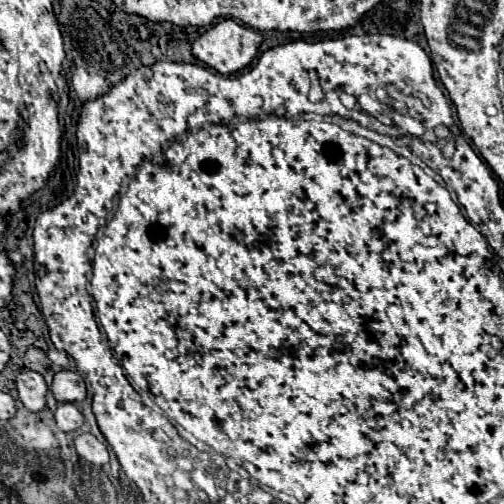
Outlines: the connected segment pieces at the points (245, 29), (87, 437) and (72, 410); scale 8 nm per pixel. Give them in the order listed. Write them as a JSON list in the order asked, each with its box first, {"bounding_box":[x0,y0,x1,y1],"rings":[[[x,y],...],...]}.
[{"bounding_box":[193,18,263,74],"rings":[[[225,18],[195,40],[193,56],[197,60],[205,62],[207,66],[215,68],[219,74],[233,74],[233,72],[239,72],[239,70],[247,68],[253,62],[253,58],[259,52],[261,42],[263,42],[263,36],[259,32],[251,30],[249,26],[241,26],[233,18]]]},{"bounding_box":[75,434,109,466],"rings":[[[79,434],[77,438],[75,438],[75,450],[77,450],[77,454],[83,458],[83,460],[87,460],[87,462],[91,462],[91,464],[99,464],[99,466],[103,466],[103,464],[107,464],[109,462],[109,450],[107,450],[107,446],[105,444],[101,444],[93,434]]]},{"bounding_box":[55,404,83,432],"rings":[[[59,404],[55,410],[57,428],[63,432],[73,432],[83,426],[83,414],[77,410],[75,404]]]}]

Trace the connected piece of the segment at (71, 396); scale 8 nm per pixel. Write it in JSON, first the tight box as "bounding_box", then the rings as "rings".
{"bounding_box":[51,370,87,402],"rings":[[[61,370],[55,374],[51,392],[57,402],[81,402],[87,394],[81,374],[69,370]]]}

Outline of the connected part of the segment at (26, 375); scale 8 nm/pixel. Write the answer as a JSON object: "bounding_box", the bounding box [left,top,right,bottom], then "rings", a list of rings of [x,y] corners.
{"bounding_box":[15,370,47,412],"rings":[[[23,370],[15,378],[19,400],[23,402],[25,408],[31,412],[39,412],[45,408],[45,396],[47,396],[47,384],[41,374],[33,370]]]}

